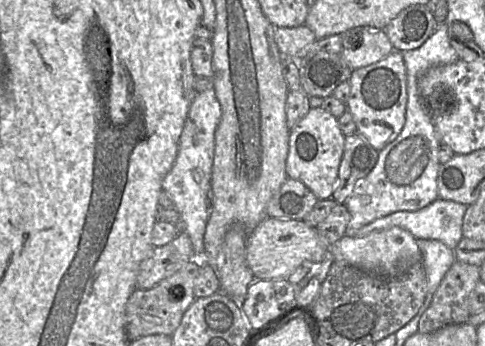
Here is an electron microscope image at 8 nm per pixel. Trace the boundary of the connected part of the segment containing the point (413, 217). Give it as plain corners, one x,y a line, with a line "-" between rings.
437,198
434,202
418,211
398,211
386,217
377,219
359,230
353,232
352,237
364,237
372,232
385,230
391,227
400,227
409,232
416,239
434,239
443,242
455,251
463,236
463,219
468,205

